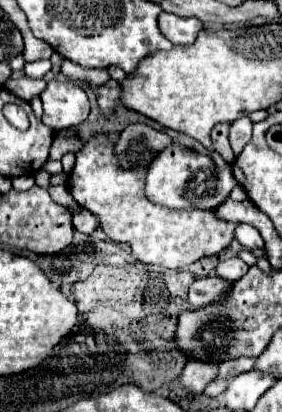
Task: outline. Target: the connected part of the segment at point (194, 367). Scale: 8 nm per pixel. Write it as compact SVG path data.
M193 359L193 361L189 361L185 365L185 369L183 369L183 373L181 373L181 377L177 381L189 391L201 393L217 377L217 373L219 373L217 365Z

